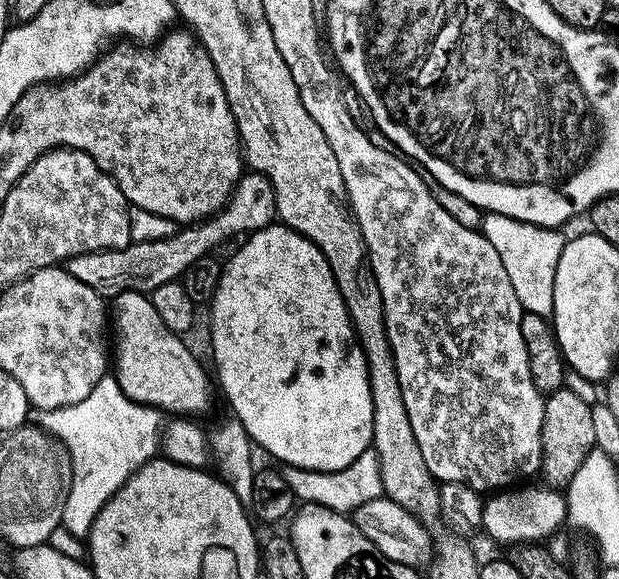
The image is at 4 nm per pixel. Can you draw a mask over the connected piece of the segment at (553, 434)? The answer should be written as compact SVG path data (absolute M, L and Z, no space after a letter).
M566 385L550 392L543 400L543 424L541 425L541 449L543 465L541 479L552 489L566 488L586 454L595 447L592 428L592 404L581 401Z

